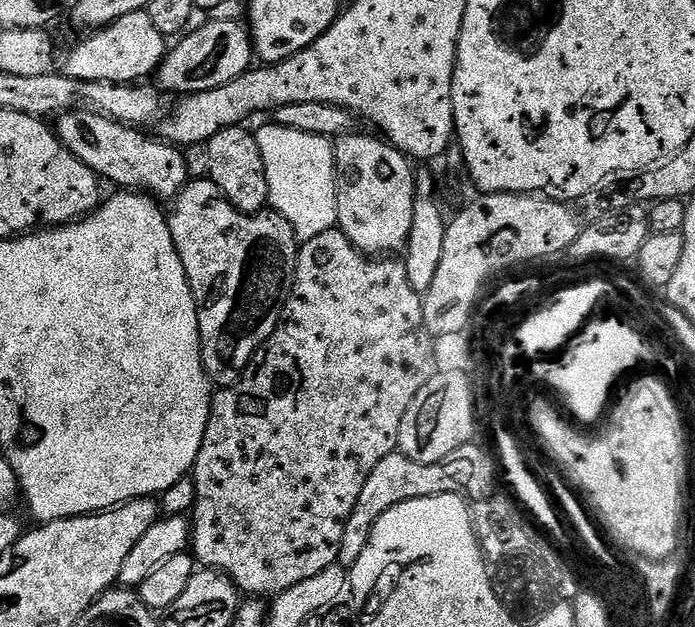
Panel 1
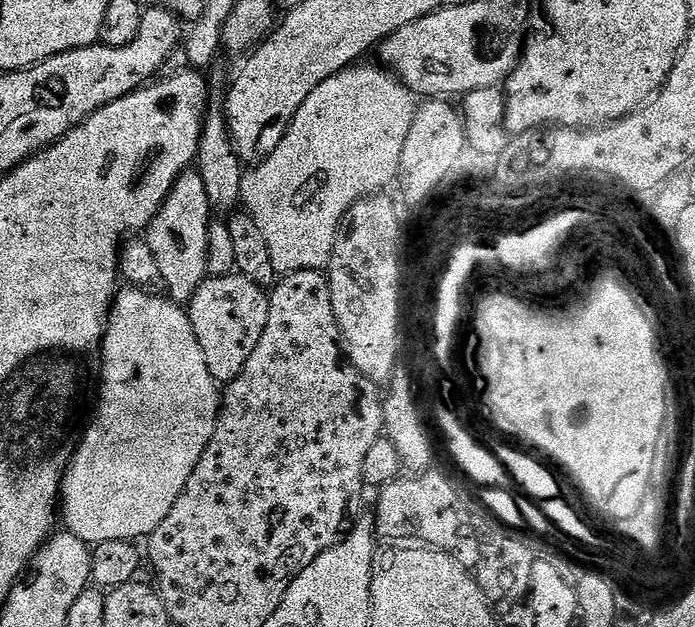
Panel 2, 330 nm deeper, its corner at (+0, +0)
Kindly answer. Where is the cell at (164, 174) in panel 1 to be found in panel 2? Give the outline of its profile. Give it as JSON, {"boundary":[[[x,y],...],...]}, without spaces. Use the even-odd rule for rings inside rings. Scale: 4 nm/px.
{"boundary":[[[189,170],[183,172],[176,179],[176,185],[172,187],[170,194],[164,199],[164,205],[160,207],[160,212],[157,213],[146,229],[146,239],[150,251],[154,254],[154,262],[158,262],[160,284],[168,299],[174,301],[175,304],[184,306],[191,302],[198,286],[202,286],[202,282],[209,275],[208,223],[211,222],[212,216],[214,217],[214,209],[206,198],[206,186],[202,186],[202,178],[199,172]]]}

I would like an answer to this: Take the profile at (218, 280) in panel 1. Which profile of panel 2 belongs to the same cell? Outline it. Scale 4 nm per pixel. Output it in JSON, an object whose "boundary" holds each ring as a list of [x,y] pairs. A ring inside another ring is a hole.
{"boundary":[[[239,274],[231,275],[209,275],[202,286],[198,286],[194,298],[186,308],[194,326],[194,334],[198,338],[198,346],[202,346],[202,354],[206,354],[206,366],[220,386],[233,384],[242,374],[268,321],[269,293],[250,278]]]}

